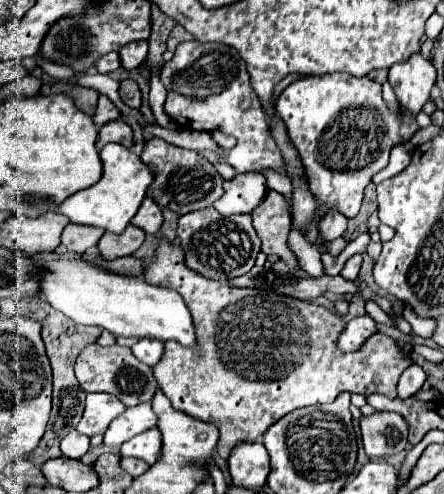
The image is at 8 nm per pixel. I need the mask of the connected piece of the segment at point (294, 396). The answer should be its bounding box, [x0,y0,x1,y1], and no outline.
[145,239,413,461]

